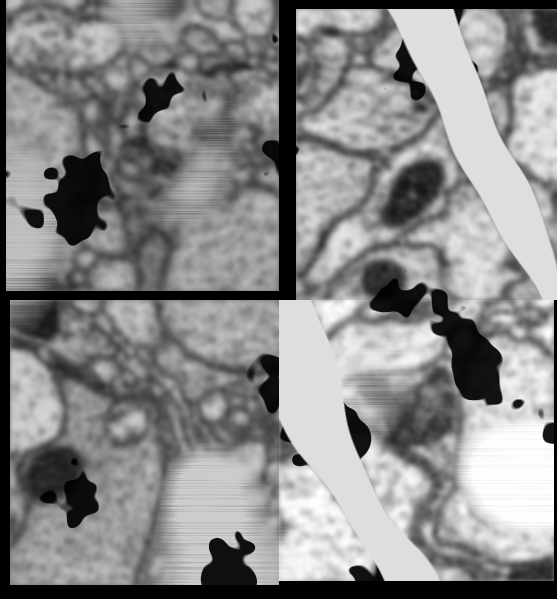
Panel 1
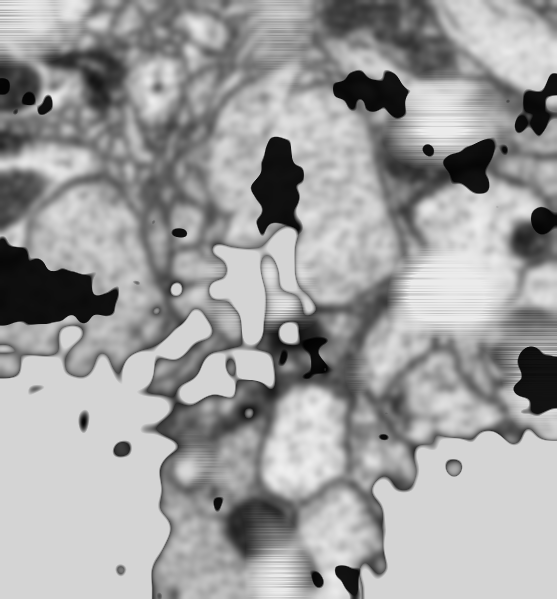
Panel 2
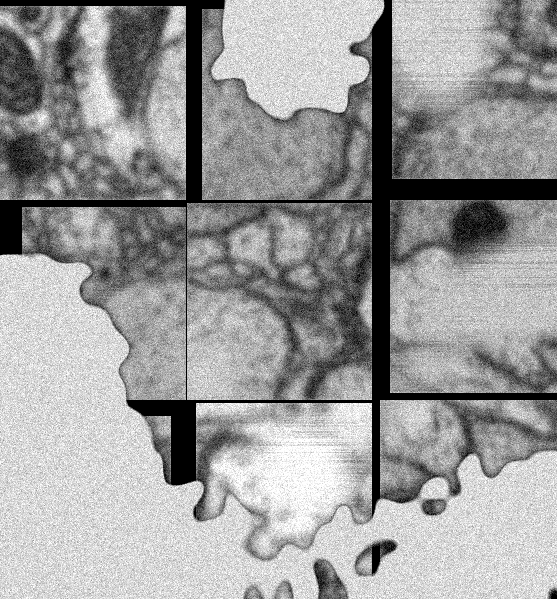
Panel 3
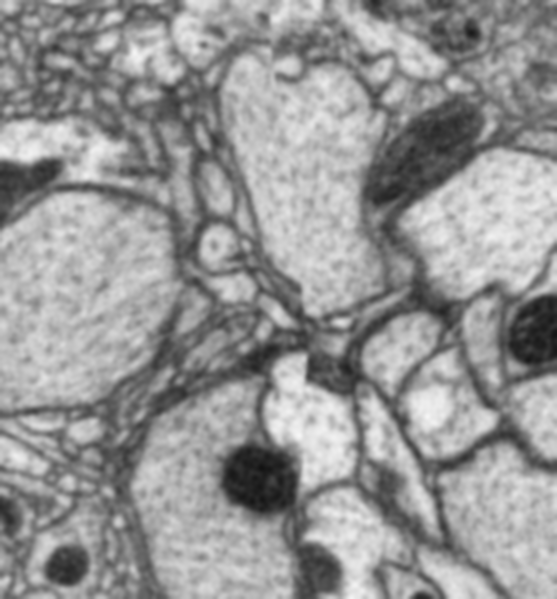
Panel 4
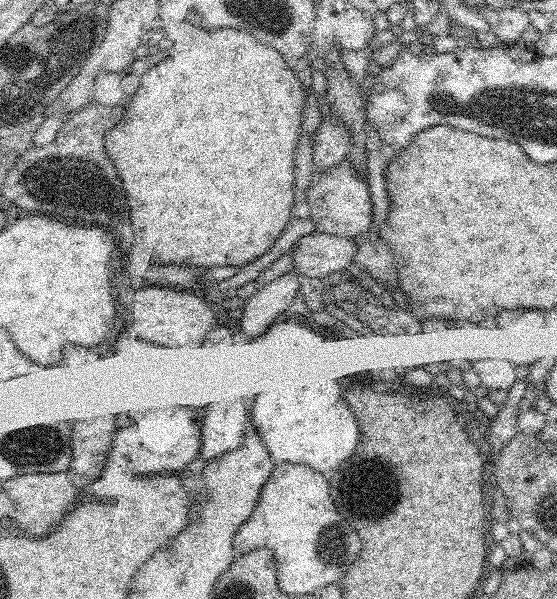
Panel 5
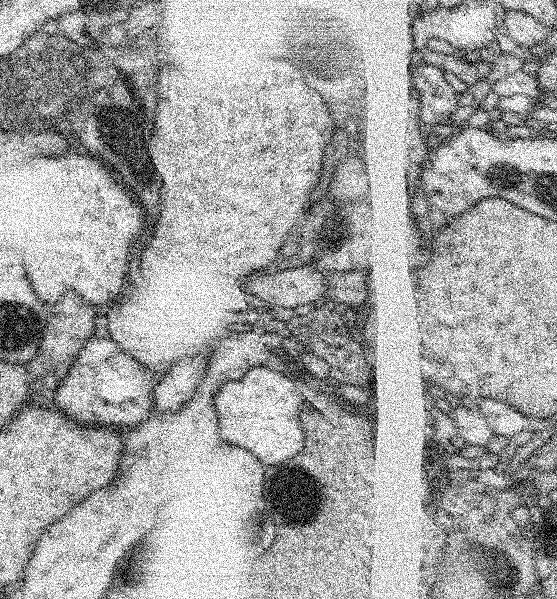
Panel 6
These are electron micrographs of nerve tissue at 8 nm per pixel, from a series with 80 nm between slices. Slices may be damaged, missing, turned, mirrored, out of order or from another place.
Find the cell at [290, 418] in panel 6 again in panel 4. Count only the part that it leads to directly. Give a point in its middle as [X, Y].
[313, 430]

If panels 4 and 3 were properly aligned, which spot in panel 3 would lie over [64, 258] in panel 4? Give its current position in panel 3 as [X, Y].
[218, 114]

